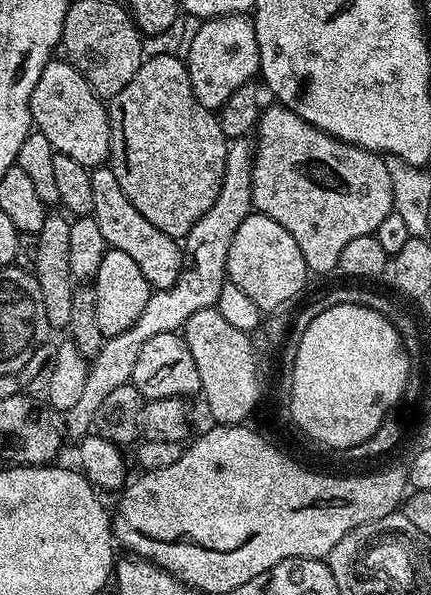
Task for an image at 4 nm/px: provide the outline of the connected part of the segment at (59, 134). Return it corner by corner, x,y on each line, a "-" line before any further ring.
53,59
48,62
42,75
38,75
30,107
35,128
50,139
55,152
70,155
70,159
82,163
90,171
107,162
110,151
108,105
69,61

